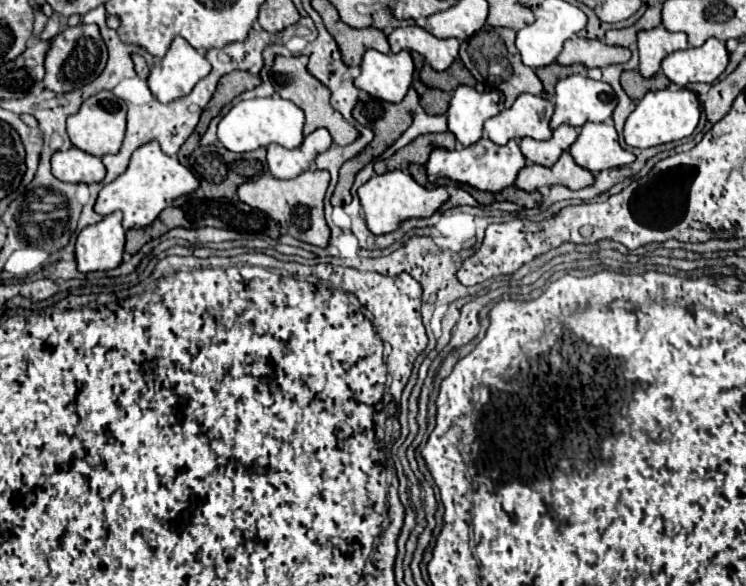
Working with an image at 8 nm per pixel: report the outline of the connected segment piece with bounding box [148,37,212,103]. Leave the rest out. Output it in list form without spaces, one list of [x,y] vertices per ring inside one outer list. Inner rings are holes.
[[[176,37],[164,59],[152,67],[148,87],[160,103],[172,103],[186,97],[210,69],[212,67],[202,53],[192,49],[186,39]]]

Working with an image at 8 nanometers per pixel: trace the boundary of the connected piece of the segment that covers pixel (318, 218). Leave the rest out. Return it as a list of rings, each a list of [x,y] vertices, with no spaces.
[[[306,171],[296,179],[280,181],[272,175],[262,175],[256,181],[248,181],[240,185],[238,197],[242,203],[266,213],[270,219],[278,221],[288,235],[300,239],[304,243],[326,247],[330,241],[330,227],[324,219],[324,195],[330,183],[330,173],[324,171]]]

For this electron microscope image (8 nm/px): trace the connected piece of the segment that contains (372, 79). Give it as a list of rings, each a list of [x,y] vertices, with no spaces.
[[[370,49],[364,53],[360,75],[354,79],[354,85],[376,99],[400,103],[410,89],[412,75],[414,63],[408,51],[384,55]]]

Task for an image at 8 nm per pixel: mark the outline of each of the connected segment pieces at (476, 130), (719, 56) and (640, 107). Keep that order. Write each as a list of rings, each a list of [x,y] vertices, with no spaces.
[[[460,85],[454,91],[446,117],[448,129],[456,135],[458,143],[470,147],[482,137],[482,123],[500,113],[498,101],[498,91],[478,93],[468,85]]]
[[[708,39],[702,47],[690,47],[670,53],[662,61],[664,75],[676,85],[714,83],[726,69],[730,53],[718,39]]]
[[[690,89],[648,91],[642,97],[642,101],[636,105],[636,109],[630,113],[630,117],[626,119],[624,139],[630,147],[646,149],[646,147],[678,141],[692,135],[698,121],[700,121],[700,105],[698,105],[696,95]]]

